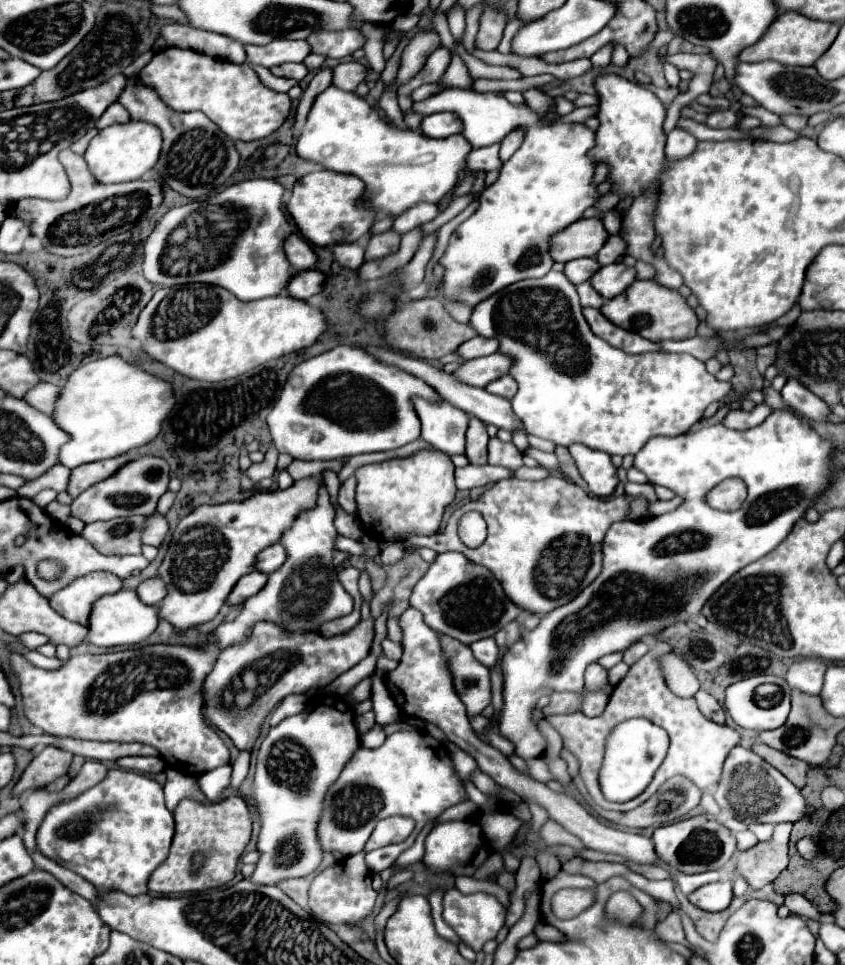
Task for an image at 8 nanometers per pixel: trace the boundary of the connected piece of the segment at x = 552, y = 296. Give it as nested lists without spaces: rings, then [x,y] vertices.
[[[551,270],[543,278],[515,282],[491,296],[491,300],[483,300],[471,314],[471,326],[479,336],[499,340],[499,354],[513,358],[509,376],[517,382],[519,390],[511,406],[525,430],[559,446],[581,442],[607,454],[637,454],[651,436],[685,434],[701,420],[709,404],[725,402],[733,392],[731,382],[719,382],[705,370],[705,364],[691,354],[647,352],[645,356],[631,356],[611,348],[603,338],[593,334],[583,316],[577,290],[563,272]]]

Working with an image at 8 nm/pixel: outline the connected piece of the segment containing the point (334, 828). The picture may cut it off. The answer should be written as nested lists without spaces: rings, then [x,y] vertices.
[[[395,732],[387,736],[381,748],[359,748],[325,796],[317,838],[325,852],[339,852],[345,858],[365,848],[365,842],[381,818],[407,816],[415,820],[415,830],[405,842],[389,844],[365,854],[367,866],[373,872],[389,868],[397,856],[415,842],[425,822],[436,819],[447,808],[468,798],[462,780],[451,768],[443,742],[437,742],[425,732]]]

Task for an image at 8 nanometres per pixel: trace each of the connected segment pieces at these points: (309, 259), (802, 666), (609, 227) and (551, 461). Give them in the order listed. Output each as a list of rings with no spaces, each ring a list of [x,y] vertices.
[[[291,234],[285,242],[283,242],[283,252],[291,264],[293,272],[301,272],[301,270],[309,270],[315,266],[317,256],[311,250],[309,242],[305,238],[301,238],[299,234]]]
[[[803,658],[789,666],[785,680],[791,688],[799,688],[805,694],[819,694],[823,686],[825,668],[827,664],[819,658]]]
[[[610,210],[603,216],[603,224],[610,235],[618,234],[621,227],[621,214],[616,210]]]
[[[529,448],[529,450],[527,450],[527,454],[529,454],[529,456],[533,456],[535,460],[539,460],[539,464],[541,464],[543,468],[559,472],[559,460],[557,460],[557,456],[555,456],[555,454],[541,452],[541,450],[537,450],[537,448]]]

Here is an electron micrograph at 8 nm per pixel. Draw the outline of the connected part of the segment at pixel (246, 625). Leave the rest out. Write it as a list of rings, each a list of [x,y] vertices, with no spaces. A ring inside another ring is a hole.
[[[319,484],[315,506],[303,510],[295,518],[293,526],[285,530],[279,538],[279,544],[287,550],[287,560],[283,562],[283,566],[273,574],[269,574],[267,584],[255,596],[251,596],[251,600],[245,600],[241,614],[233,622],[217,626],[213,636],[219,648],[223,650],[233,642],[245,640],[253,624],[259,620],[271,620],[295,632],[295,630],[317,630],[319,624],[349,614],[353,608],[353,598],[337,582],[337,576],[331,574],[335,572],[335,568],[331,566],[335,536],[337,530],[333,526],[333,504],[329,500],[327,486]]]

